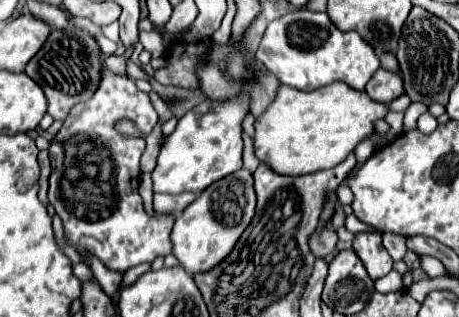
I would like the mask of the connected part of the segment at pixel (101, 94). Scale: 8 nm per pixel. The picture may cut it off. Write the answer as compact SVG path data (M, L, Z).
M105 64L101 68L101 86L87 102L73 106L69 116L65 118L59 134L51 140L49 158L51 158L51 178L49 178L49 202L63 220L65 236L95 254L107 268L125 272L141 262L153 262L159 254L167 256L171 252L171 228L173 228L173 214L161 216L155 214L153 218L147 216L143 208L143 200L137 192L139 188L139 158L145 150L145 140L141 138L125 138L121 136L113 124L119 118L131 118L137 126L149 134L155 124L159 122L159 114L149 102L149 96L141 92L135 82L125 74L115 74Z

